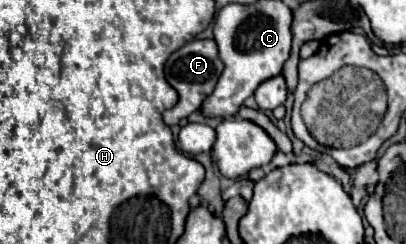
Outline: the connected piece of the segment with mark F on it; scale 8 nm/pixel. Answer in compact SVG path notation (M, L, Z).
M207 38L205 40L193 40L189 44L181 46L179 50L175 50L165 64L165 78L177 90L179 102L171 110L163 112L165 124L167 126L179 124L181 118L187 118L193 112L199 112L205 98L211 96L211 92L215 90L215 84L217 84L221 72L223 72L223 62L219 58L219 50L217 50L215 40L207 40Z

